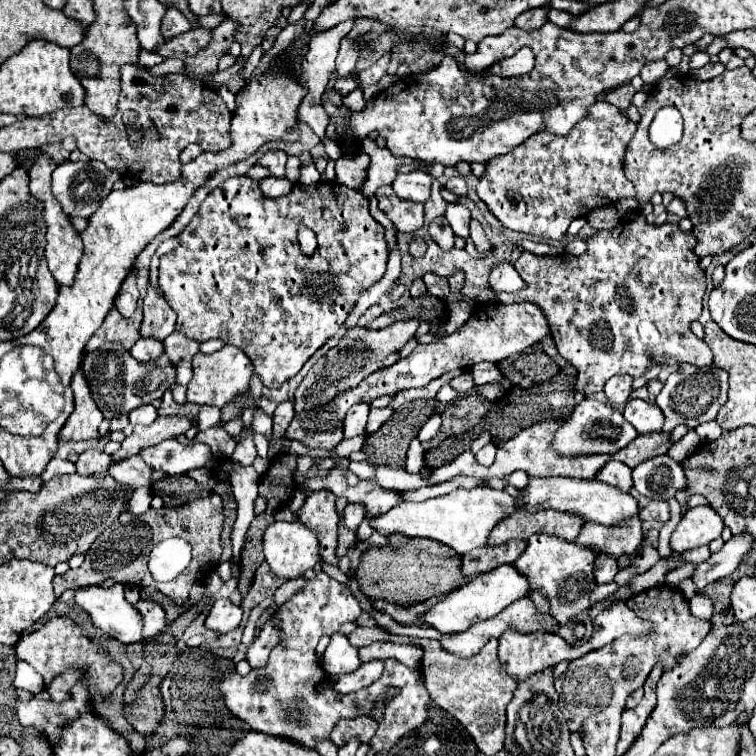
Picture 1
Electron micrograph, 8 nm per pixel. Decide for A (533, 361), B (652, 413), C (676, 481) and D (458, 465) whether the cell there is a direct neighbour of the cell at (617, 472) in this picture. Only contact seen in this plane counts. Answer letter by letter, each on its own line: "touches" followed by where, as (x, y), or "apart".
A: apart
B: apart
C: touches (631, 477)
D: touches (602, 466)

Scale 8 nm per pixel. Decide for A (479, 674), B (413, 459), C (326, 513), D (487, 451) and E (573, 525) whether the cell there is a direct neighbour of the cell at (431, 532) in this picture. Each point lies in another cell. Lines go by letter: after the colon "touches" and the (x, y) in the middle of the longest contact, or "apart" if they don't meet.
A: apart
B: apart
C: apart
D: apart
E: touches (499, 522)

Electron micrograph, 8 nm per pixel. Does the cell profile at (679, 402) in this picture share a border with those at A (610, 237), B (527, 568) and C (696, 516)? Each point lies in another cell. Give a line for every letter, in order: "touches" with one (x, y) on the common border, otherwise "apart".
A: touches (696, 364)
B: apart
C: apart

